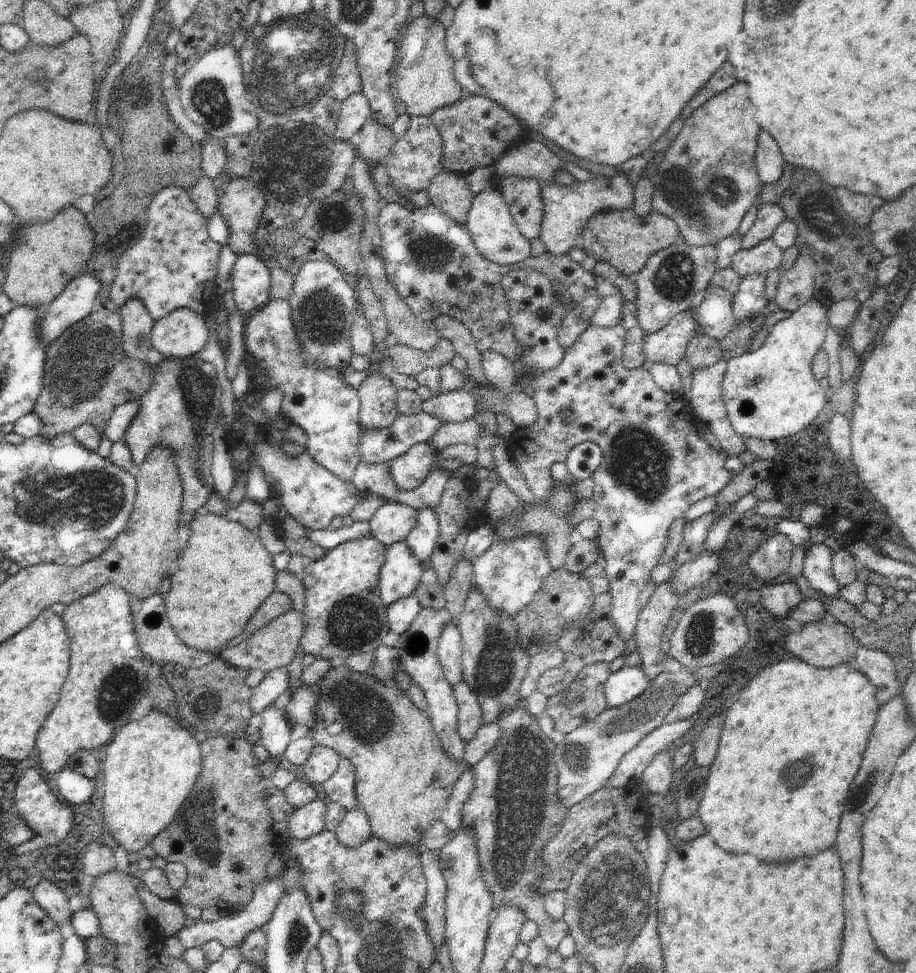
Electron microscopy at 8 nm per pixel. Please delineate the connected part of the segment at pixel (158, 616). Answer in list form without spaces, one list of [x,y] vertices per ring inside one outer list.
[[[156,592],[150,598],[147,598],[140,604],[140,610],[133,615],[133,632],[139,648],[140,654],[146,663],[159,664],[161,667],[165,664],[174,666],[183,666],[185,669],[199,669],[206,666],[216,654],[197,651],[191,646],[184,644],[175,633],[173,626],[169,622],[165,598]]]

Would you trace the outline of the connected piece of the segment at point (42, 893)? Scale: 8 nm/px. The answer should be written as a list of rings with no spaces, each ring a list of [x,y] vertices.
[[[41,880],[31,891],[34,900],[58,926],[71,923],[74,912],[68,907],[68,896],[51,880]]]

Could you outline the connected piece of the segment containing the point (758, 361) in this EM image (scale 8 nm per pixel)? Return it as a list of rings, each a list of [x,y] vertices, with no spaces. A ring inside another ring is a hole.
[[[812,298],[790,316],[774,325],[764,344],[755,351],[740,356],[731,356],[727,360],[727,369],[721,382],[723,401],[728,420],[732,428],[744,437],[754,437],[765,441],[778,441],[808,428],[809,424],[828,402],[829,392],[823,389],[813,375],[813,360],[821,349],[828,328],[828,310],[819,301]]]

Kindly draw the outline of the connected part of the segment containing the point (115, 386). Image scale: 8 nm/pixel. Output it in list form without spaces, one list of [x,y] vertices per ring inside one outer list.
[[[100,307],[65,330],[46,348],[43,387],[33,408],[42,421],[38,435],[49,441],[59,434],[71,433],[80,425],[89,424],[95,426],[104,438],[105,428],[114,409],[134,399],[140,399],[153,386],[154,375],[148,368],[147,360],[130,359],[123,351],[121,319],[120,314]]]

